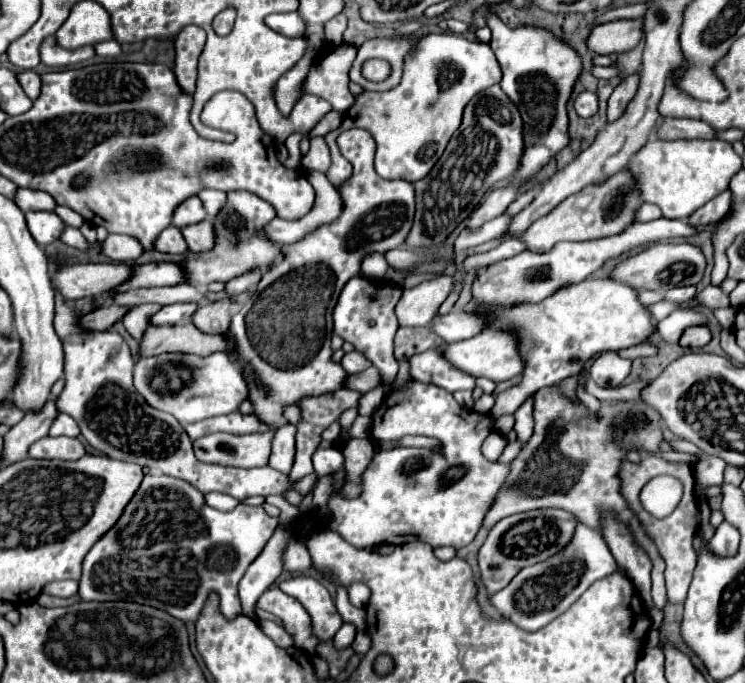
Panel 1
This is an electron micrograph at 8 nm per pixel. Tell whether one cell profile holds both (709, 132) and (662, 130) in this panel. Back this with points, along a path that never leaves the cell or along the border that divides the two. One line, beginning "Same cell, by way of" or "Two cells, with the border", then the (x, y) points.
Same cell, by way of (680, 125)

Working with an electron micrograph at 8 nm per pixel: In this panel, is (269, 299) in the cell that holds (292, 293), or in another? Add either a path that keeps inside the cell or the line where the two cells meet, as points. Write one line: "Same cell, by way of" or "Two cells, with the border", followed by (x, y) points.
Same cell, by way of (280, 291)

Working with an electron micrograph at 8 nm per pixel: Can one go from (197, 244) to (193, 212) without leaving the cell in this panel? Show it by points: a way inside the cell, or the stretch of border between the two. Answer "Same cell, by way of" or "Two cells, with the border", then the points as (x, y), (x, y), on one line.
Two cells, with the border (181, 230), (185, 227), (188, 227), (189, 225), (200, 223), (201, 221), (204, 221), (206, 218), (208, 218)

